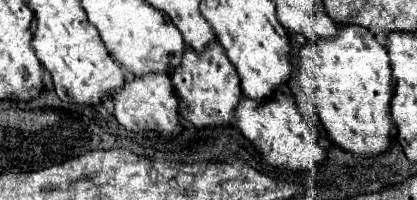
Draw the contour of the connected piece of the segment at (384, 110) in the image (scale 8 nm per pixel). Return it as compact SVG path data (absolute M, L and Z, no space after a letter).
M338 26L338 36L334 40L320 40L318 44L304 44L300 50L300 78L306 86L310 82L314 88L314 104L318 108L320 120L328 136L340 148L348 150L354 158L376 158L384 154L392 144L392 70L388 60L388 50L378 44L378 40L360 26Z

